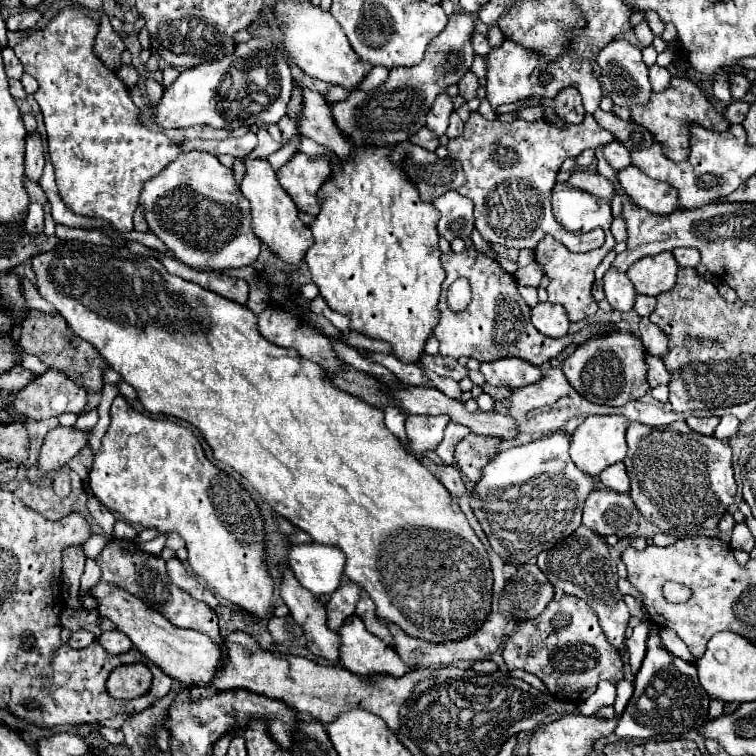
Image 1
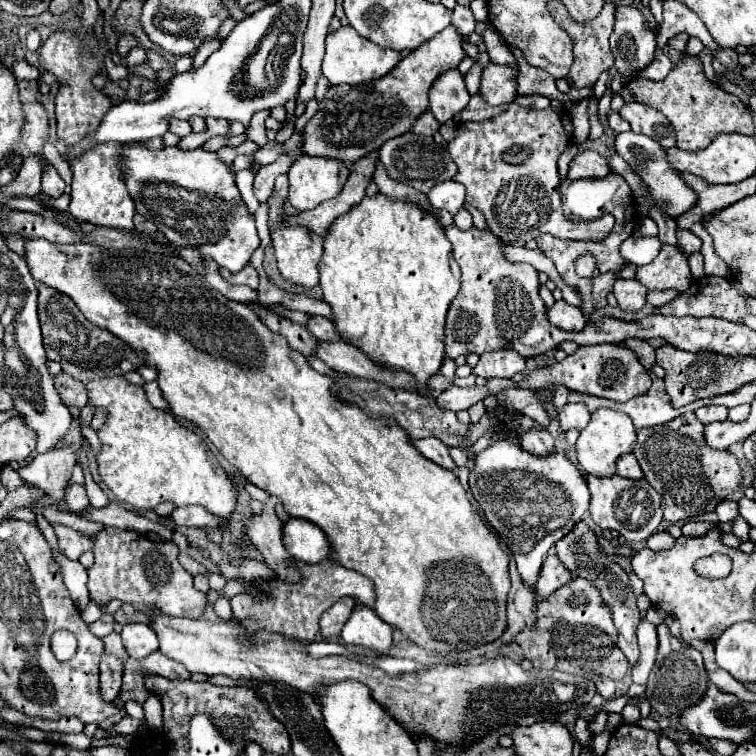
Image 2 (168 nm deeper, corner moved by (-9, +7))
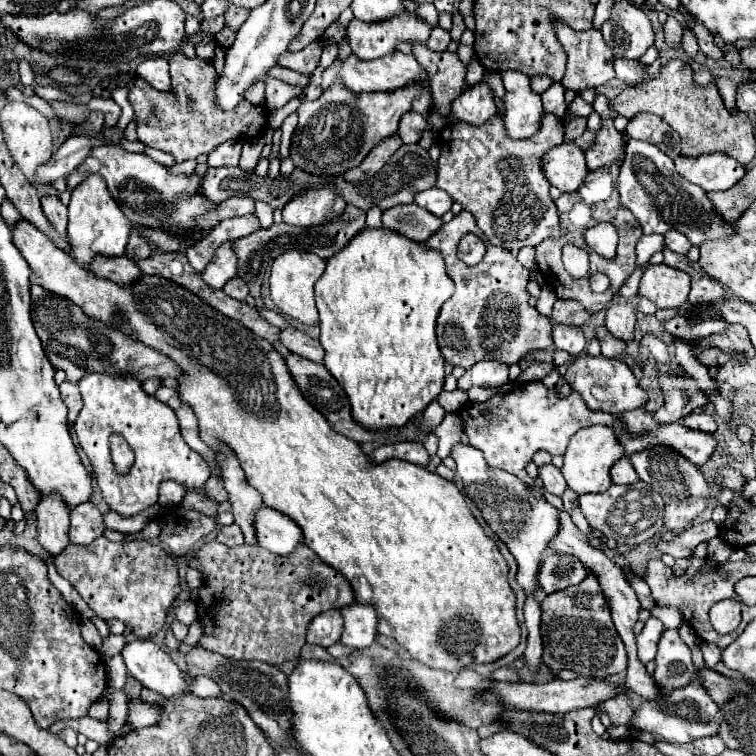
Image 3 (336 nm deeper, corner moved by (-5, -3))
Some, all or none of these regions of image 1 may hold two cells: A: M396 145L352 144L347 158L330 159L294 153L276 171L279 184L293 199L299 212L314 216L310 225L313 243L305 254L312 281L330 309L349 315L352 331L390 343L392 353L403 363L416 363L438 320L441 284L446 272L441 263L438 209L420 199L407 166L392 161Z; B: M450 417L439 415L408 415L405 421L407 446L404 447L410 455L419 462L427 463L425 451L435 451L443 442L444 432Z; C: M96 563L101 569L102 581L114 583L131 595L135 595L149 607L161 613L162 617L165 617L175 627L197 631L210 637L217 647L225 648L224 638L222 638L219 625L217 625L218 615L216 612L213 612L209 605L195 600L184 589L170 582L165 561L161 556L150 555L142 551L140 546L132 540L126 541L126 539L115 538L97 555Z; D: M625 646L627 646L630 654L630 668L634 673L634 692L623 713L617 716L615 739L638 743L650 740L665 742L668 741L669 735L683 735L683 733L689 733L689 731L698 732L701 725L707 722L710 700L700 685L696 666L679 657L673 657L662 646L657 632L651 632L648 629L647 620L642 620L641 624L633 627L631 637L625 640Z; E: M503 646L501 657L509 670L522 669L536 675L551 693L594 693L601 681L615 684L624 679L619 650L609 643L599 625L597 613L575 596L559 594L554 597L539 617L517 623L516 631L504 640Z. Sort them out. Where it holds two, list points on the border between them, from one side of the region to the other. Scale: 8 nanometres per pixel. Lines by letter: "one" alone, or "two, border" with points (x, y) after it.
A: two, border (329, 159), (330, 172), (315, 194), (319, 203), (319, 210), (315, 216)
B: one
C: one
D: two, border (651, 632), (645, 641), (644, 656), (636, 674)
E: one

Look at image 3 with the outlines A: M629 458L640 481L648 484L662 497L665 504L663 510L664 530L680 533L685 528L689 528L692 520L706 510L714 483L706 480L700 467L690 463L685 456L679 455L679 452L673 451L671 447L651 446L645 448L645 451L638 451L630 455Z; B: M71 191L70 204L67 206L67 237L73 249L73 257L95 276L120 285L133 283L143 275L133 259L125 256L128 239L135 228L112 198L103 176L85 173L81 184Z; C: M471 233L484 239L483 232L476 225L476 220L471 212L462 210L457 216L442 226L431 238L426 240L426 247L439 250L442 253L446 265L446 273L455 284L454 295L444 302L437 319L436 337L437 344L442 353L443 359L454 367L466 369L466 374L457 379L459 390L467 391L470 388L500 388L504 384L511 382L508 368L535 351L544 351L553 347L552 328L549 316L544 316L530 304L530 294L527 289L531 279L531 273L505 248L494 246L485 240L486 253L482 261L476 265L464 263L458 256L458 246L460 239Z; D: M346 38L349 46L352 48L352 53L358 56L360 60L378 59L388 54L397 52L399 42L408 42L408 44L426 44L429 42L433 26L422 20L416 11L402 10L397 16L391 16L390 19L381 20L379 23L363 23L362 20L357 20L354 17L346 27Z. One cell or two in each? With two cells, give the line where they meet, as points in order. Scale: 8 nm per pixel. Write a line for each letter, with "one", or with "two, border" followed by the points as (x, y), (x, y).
A: one
B: two, border (124, 255), (109, 256), (96, 254), (88, 262), (82, 264)
C: two, border (509, 366), (497, 359), (487, 359), (477, 361), (466, 370)
D: one

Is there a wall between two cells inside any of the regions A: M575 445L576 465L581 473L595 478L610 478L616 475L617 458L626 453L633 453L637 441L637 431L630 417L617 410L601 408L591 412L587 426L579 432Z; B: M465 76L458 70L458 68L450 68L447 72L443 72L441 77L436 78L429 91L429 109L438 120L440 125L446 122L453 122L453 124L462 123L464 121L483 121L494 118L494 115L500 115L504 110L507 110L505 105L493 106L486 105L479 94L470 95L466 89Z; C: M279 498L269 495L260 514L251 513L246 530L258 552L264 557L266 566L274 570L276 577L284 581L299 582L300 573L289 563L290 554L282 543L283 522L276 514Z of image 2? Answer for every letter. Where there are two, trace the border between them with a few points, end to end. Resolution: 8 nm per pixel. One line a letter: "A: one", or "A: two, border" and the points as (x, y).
A: one
B: two, border (471, 95), (465, 106), (452, 121)
C: one

